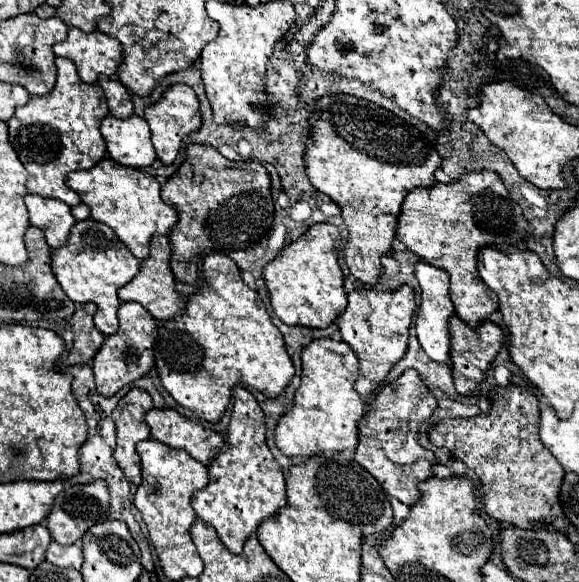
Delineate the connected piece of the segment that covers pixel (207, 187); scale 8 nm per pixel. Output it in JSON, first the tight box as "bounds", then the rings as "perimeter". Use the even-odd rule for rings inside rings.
{"bounds":[161,143,273,285],"perimeter":[[[195,143],[185,147],[185,161],[161,187],[161,197],[179,217],[169,233],[169,265],[175,279],[189,285],[195,285],[199,279],[201,255],[237,255],[235,251],[253,249],[269,235],[273,225],[273,199],[265,167],[259,163],[241,167],[239,163],[225,159],[211,145]]]}

